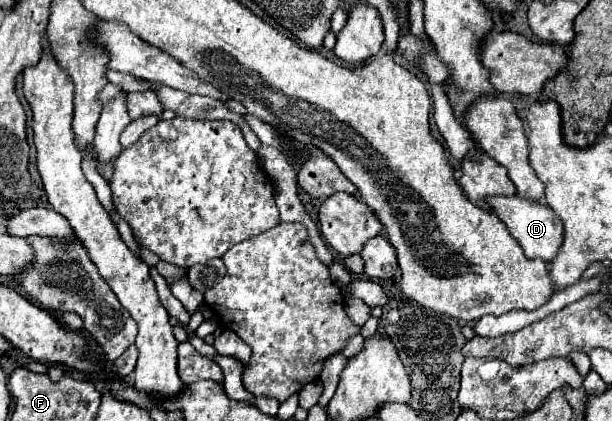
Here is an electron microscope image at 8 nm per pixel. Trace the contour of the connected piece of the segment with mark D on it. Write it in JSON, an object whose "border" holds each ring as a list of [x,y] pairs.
{"border":[[[512,195],[512,197],[486,197],[486,203],[490,205],[492,213],[506,225],[506,229],[512,233],[512,237],[520,243],[524,255],[528,259],[544,259],[546,263],[552,263],[552,259],[558,253],[558,247],[564,239],[564,227],[560,217],[546,205],[540,201],[526,201],[524,197]]]}

